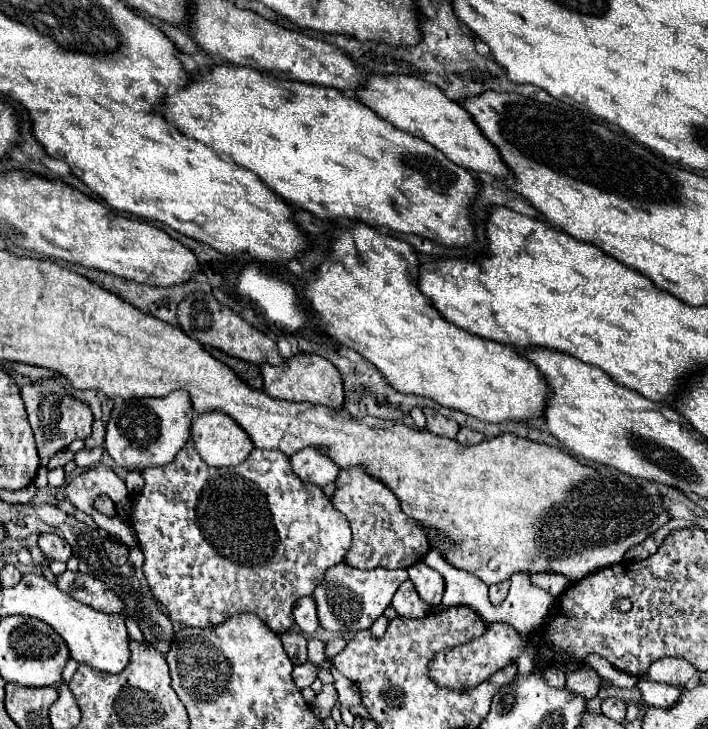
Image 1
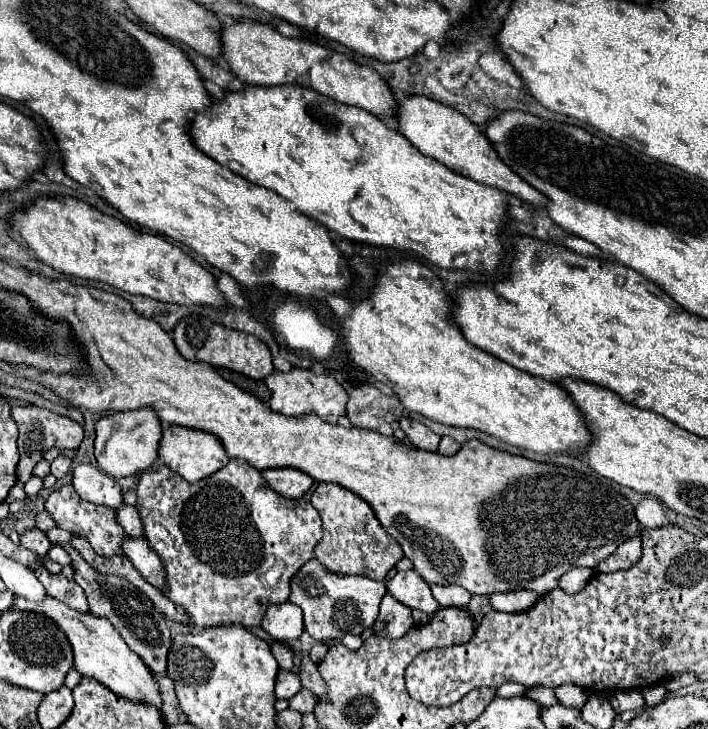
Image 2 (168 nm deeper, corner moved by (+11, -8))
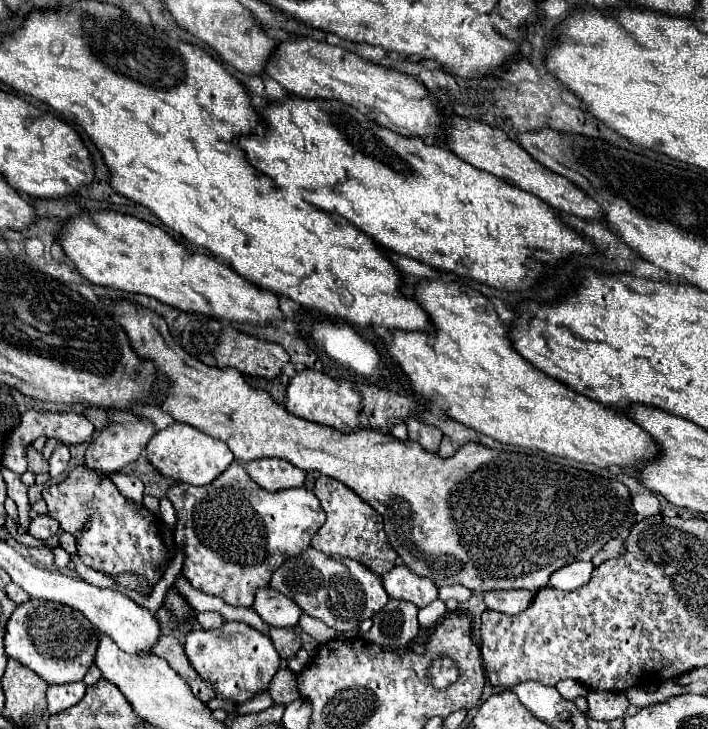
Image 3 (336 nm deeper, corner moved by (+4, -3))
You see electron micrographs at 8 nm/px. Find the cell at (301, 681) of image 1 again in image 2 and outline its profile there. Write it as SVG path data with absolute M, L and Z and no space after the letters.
M281 669L279 675L277 675L277 683L275 683L275 695L277 695L277 699L291 699L299 691L301 691L301 681L299 681L297 673Z

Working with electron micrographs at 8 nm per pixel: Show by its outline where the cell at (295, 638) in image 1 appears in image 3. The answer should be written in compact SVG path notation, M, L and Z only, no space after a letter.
M270 628L270 640L284 660L290 660L300 650L300 638L294 634L294 628Z

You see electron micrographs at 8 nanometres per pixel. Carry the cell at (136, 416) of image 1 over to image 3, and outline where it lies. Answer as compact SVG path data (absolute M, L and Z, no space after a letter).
M134 416L130 422L110 424L88 446L86 466L96 474L120 472L124 466L136 462L142 456L154 432L156 426L140 416Z

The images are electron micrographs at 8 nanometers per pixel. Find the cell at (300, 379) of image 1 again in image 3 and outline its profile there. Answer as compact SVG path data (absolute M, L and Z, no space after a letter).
M302 370L302 374L296 374L290 380L290 386L286 390L286 408L294 414L300 416L304 420L312 420L318 424L326 424L332 426L336 430L342 432L350 432L354 428L358 428L358 414L362 408L362 398L360 394L352 388L352 382L348 380L334 380L318 370Z

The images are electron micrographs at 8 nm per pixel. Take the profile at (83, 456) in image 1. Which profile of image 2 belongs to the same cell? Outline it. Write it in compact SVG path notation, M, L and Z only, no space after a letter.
M59 455L57 459L51 461L51 475L55 475L57 479L61 479L69 469L71 469L71 459L67 459L63 455Z

